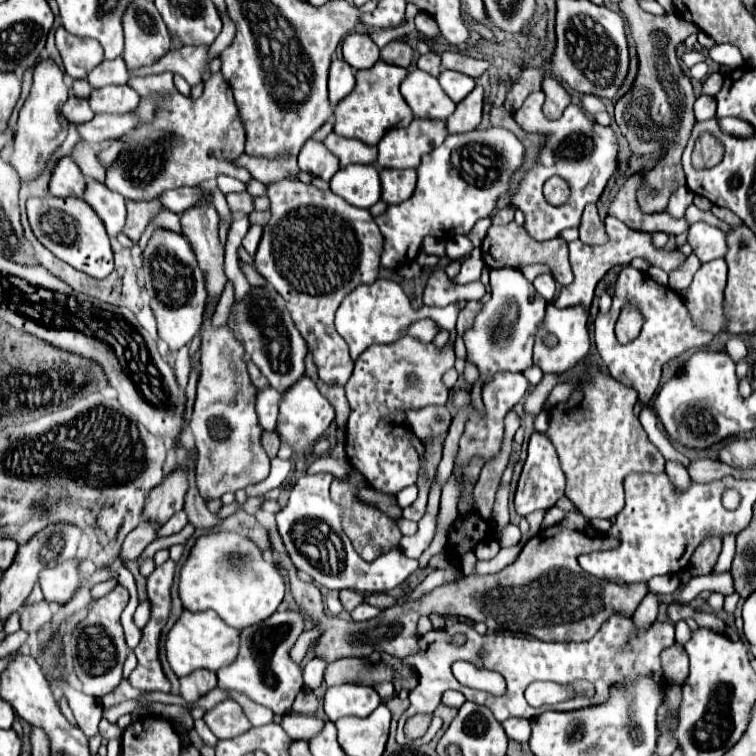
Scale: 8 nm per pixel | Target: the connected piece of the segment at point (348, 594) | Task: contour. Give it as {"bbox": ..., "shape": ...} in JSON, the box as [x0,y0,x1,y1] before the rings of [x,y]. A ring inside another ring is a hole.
{"bbox":[339,589,363,609],"shape":[[[345,589],[345,591],[339,593],[339,601],[341,601],[343,609],[355,609],[359,603],[363,603],[363,595],[357,593],[357,591]]]}

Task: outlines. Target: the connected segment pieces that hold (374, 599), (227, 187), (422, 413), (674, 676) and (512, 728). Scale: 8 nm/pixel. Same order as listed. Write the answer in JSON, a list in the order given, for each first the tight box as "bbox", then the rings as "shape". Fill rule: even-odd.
[{"bbox":[365,593,397,609],"shape":[[[381,593],[381,595],[365,595],[365,603],[375,605],[375,607],[379,607],[379,609],[387,609],[387,607],[393,607],[397,601],[395,601],[391,595]]]},{"bbox":[217,175,245,193],"shape":[[[219,175],[217,177],[217,187],[223,191],[223,193],[241,193],[245,191],[245,183],[229,177],[229,175]]]},{"bbox":[405,405,451,439],"shape":[[[429,405],[423,409],[409,409],[405,411],[405,417],[409,425],[413,427],[413,433],[419,439],[435,437],[443,431],[449,429],[451,423],[451,413],[445,405]]]},{"bbox":[661,643,689,685],"shape":[[[673,643],[661,653],[661,665],[663,665],[663,675],[667,683],[681,685],[689,675],[689,659],[683,645],[679,643]]]},{"bbox":[501,717,531,741],"shape":[[[513,717],[513,719],[507,719],[501,723],[507,737],[509,739],[515,739],[515,741],[527,741],[529,735],[531,735],[531,729],[529,729],[529,721],[527,719],[519,719],[519,717]]]}]

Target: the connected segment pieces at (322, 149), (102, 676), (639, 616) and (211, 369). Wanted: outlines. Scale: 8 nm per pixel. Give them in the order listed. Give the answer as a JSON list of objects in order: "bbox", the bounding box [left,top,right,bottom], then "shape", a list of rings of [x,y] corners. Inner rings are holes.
[{"bbox":[299,139,339,181],"shape":[[[309,139],[299,151],[299,169],[329,181],[339,169],[339,159],[323,143]]]},{"bbox":[69,585,129,697],"shape":[[[117,585],[105,597],[91,603],[87,617],[73,629],[69,651],[75,661],[75,673],[83,683],[83,693],[91,697],[103,697],[111,693],[123,677],[123,661],[127,657],[127,643],[121,627],[121,613],[129,603],[129,591],[123,585]]]},{"bbox":[633,593,659,631],"shape":[[[647,593],[645,599],[639,603],[635,615],[633,615],[635,631],[643,631],[643,629],[647,629],[647,627],[657,619],[657,607],[659,607],[657,595],[655,595],[655,593]]]},{"bbox":[189,323,269,499],"shape":[[[211,323],[203,329],[203,341],[201,341],[201,375],[197,383],[197,399],[193,407],[193,415],[189,421],[189,429],[195,437],[197,447],[197,487],[203,499],[219,499],[223,493],[235,493],[239,489],[245,489],[247,485],[261,483],[269,475],[269,457],[265,455],[261,447],[261,425],[257,421],[255,413],[255,393],[257,389],[249,381],[249,373],[243,361],[243,343],[235,339],[235,335],[229,331],[229,327],[213,329]]]}]

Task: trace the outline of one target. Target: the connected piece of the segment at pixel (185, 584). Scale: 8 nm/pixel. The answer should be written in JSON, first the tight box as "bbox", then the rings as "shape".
{"bbox":[179,531,285,629],"shape":[[[235,531],[201,535],[179,573],[179,599],[189,611],[213,609],[229,627],[243,629],[265,621],[283,601],[285,583],[275,563],[263,559],[263,551]]]}

